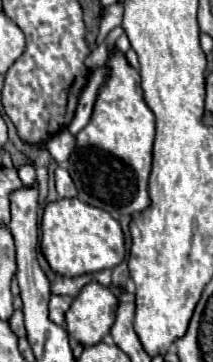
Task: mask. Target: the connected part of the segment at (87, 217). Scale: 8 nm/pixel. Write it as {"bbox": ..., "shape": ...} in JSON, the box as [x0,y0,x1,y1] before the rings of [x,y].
{"bbox":[41,199,125,277],"shape":[[[59,199],[49,203],[41,221],[41,249],[55,273],[63,277],[77,277],[113,269],[125,257],[125,235],[117,219],[107,211],[73,199]]]}

